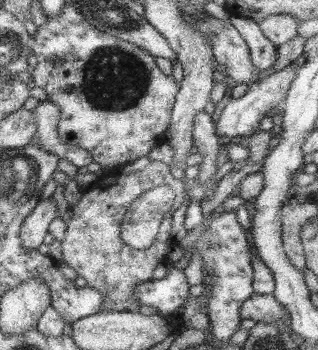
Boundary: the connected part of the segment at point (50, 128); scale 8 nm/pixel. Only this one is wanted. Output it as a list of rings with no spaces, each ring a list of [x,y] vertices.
[[[45,100],[45,102],[39,102],[29,112],[33,112],[33,122],[35,122],[35,134],[31,136],[29,146],[37,146],[43,152],[51,152],[59,160],[67,160],[73,166],[77,166],[77,170],[93,162],[93,156],[81,146],[61,142],[59,132],[57,132],[57,122],[59,122],[61,112],[57,104]]]

